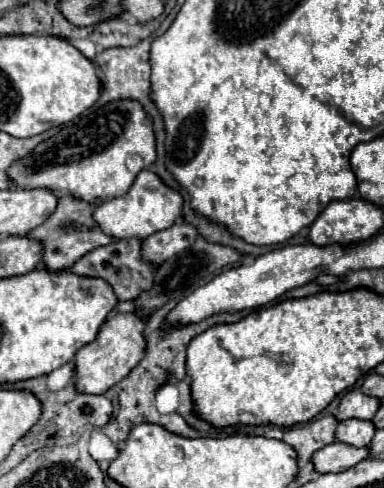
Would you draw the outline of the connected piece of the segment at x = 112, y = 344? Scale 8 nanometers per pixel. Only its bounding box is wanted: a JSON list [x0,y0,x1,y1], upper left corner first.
[75,313,145,395]

